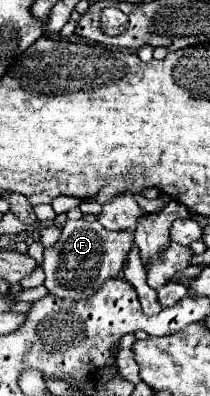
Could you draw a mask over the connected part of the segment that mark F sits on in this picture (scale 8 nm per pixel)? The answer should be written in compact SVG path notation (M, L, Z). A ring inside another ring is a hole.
M68 221L60 241L44 251L46 289L52 295L68 299L88 299L110 277L118 277L124 269L128 251L134 245L134 231L108 231L98 221Z

